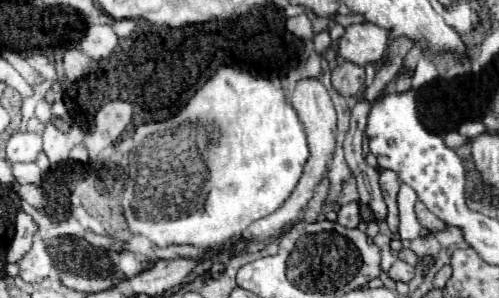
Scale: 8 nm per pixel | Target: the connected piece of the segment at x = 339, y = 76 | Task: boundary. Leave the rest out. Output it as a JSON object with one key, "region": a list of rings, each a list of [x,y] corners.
{"region":[[[342,62],[332,72],[332,86],[340,96],[356,96],[364,86],[364,68]]]}

